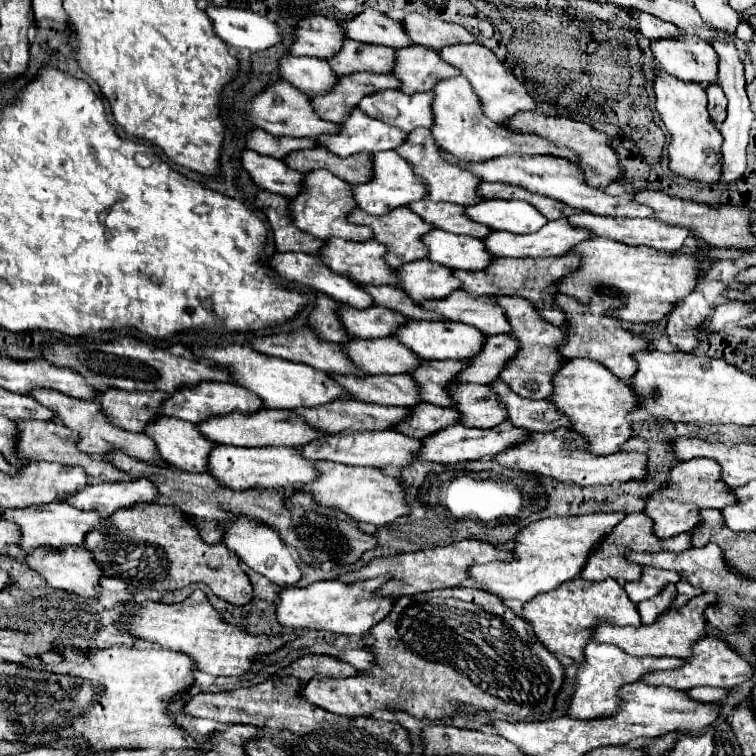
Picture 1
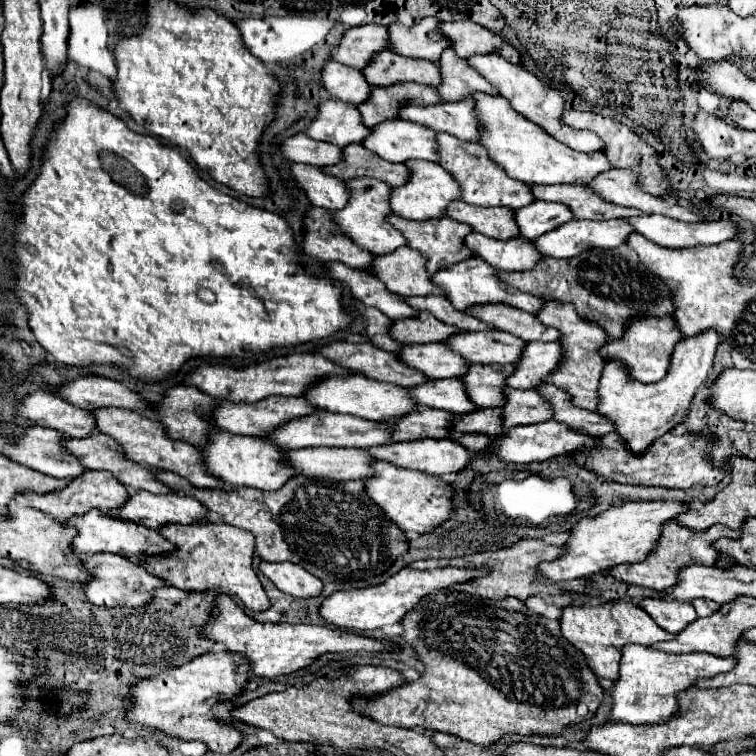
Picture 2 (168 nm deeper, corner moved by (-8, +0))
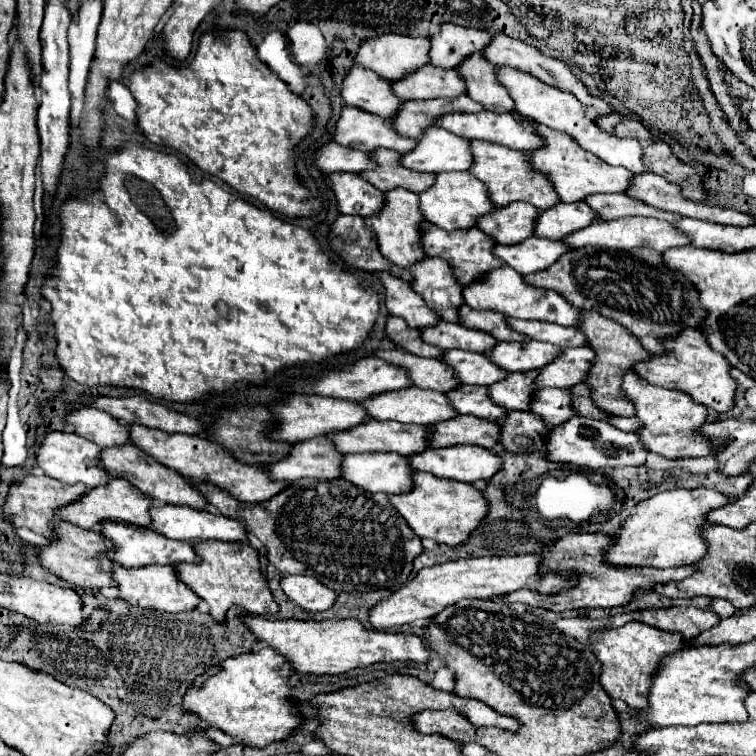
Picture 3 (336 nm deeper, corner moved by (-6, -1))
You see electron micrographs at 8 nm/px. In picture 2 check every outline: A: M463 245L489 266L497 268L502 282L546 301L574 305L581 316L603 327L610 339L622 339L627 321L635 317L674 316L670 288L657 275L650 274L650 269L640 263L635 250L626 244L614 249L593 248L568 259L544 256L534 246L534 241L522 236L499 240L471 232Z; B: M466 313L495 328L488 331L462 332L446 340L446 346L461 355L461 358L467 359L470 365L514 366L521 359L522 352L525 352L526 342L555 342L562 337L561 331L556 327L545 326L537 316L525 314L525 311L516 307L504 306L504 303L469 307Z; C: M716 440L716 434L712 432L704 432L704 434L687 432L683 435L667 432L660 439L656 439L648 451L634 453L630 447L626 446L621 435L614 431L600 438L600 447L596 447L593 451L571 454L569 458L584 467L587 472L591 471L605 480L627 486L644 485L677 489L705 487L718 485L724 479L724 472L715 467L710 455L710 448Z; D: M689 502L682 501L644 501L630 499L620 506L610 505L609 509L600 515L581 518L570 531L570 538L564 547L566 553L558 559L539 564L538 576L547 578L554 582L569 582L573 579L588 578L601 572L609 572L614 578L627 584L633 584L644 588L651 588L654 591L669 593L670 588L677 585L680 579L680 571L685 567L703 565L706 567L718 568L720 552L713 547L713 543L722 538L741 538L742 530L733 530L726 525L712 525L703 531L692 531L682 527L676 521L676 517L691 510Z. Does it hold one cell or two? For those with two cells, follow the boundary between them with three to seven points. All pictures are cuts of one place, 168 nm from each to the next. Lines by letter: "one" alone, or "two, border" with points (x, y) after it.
A: two, border (544, 257), (530, 270), (500, 273)
B: two, border (495, 329), (510, 332), (526, 341)
C: one
D: two, border (675, 520), (668, 520), (662, 526), (656, 545), (642, 561), (616, 564), (607, 571)

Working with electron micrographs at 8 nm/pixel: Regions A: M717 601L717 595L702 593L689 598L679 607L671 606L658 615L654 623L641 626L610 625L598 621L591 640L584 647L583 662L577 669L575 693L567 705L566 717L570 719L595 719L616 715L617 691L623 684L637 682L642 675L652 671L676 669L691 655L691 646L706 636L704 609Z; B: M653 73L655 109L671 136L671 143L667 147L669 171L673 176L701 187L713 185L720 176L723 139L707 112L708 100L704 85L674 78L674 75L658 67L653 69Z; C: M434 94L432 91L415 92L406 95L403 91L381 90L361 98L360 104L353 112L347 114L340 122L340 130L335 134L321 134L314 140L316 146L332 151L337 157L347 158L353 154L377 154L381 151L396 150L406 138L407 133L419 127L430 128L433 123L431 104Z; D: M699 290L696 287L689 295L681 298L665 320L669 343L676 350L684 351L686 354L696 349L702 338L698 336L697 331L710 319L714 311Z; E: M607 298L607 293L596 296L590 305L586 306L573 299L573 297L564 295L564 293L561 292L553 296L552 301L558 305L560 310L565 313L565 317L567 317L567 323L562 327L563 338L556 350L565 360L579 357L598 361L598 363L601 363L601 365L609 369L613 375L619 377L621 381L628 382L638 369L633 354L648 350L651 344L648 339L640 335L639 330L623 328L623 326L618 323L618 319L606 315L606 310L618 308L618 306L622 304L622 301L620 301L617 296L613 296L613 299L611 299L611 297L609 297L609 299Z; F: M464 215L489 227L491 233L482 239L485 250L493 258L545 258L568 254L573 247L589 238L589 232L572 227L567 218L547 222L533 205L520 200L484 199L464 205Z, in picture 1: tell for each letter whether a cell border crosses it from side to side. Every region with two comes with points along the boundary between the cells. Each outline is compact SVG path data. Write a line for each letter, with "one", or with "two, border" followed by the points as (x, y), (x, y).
A: two, border (591, 640), (614, 644), (633, 656), (670, 655), (678, 656), (683, 660)
B: one
C: two, border (357, 108), (372, 118), (399, 127), (406, 133)
D: one
E: one
F: two, border (547, 222), (532, 233), (519, 234), (510, 233), (505, 230), (491, 231)

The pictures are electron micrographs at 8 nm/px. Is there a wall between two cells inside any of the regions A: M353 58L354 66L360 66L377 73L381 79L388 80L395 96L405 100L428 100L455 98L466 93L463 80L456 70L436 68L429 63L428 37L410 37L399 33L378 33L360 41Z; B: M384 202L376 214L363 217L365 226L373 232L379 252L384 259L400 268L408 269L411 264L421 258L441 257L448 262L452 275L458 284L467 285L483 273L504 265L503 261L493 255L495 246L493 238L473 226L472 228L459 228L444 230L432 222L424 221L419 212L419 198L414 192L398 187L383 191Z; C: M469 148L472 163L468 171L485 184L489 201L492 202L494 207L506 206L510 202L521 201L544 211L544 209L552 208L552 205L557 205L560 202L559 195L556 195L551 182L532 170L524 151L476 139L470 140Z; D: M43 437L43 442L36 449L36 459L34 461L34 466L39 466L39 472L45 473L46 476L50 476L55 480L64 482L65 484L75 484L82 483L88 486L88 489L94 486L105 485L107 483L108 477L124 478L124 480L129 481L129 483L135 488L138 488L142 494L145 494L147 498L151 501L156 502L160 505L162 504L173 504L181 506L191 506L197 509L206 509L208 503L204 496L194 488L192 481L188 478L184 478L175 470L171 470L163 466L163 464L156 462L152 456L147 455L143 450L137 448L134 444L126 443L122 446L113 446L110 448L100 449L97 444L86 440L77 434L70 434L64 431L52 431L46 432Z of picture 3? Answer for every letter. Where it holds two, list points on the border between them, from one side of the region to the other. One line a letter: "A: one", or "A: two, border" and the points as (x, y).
A: two, border (427, 64), (420, 65), (413, 71), (405, 73), (390, 83)
B: two, border (423, 220), (419, 224), (419, 231), (422, 249), (426, 255)
C: one
D: two, border (101, 449), (99, 460), (108, 476)

